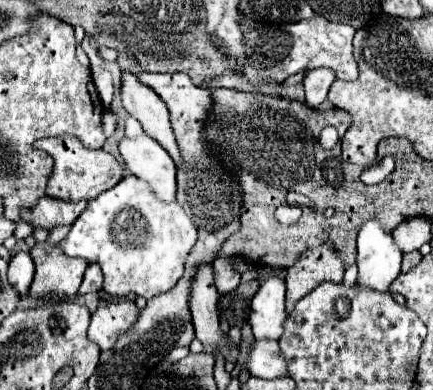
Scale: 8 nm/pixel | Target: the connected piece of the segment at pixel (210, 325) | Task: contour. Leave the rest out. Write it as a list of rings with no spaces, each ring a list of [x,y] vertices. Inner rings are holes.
[[[200,265],[190,293],[190,311],[196,329],[196,337],[202,341],[204,351],[216,355],[220,353],[225,361],[235,361],[239,357],[239,345],[230,344],[228,335],[220,329],[218,319],[218,291],[214,287],[212,267]]]

